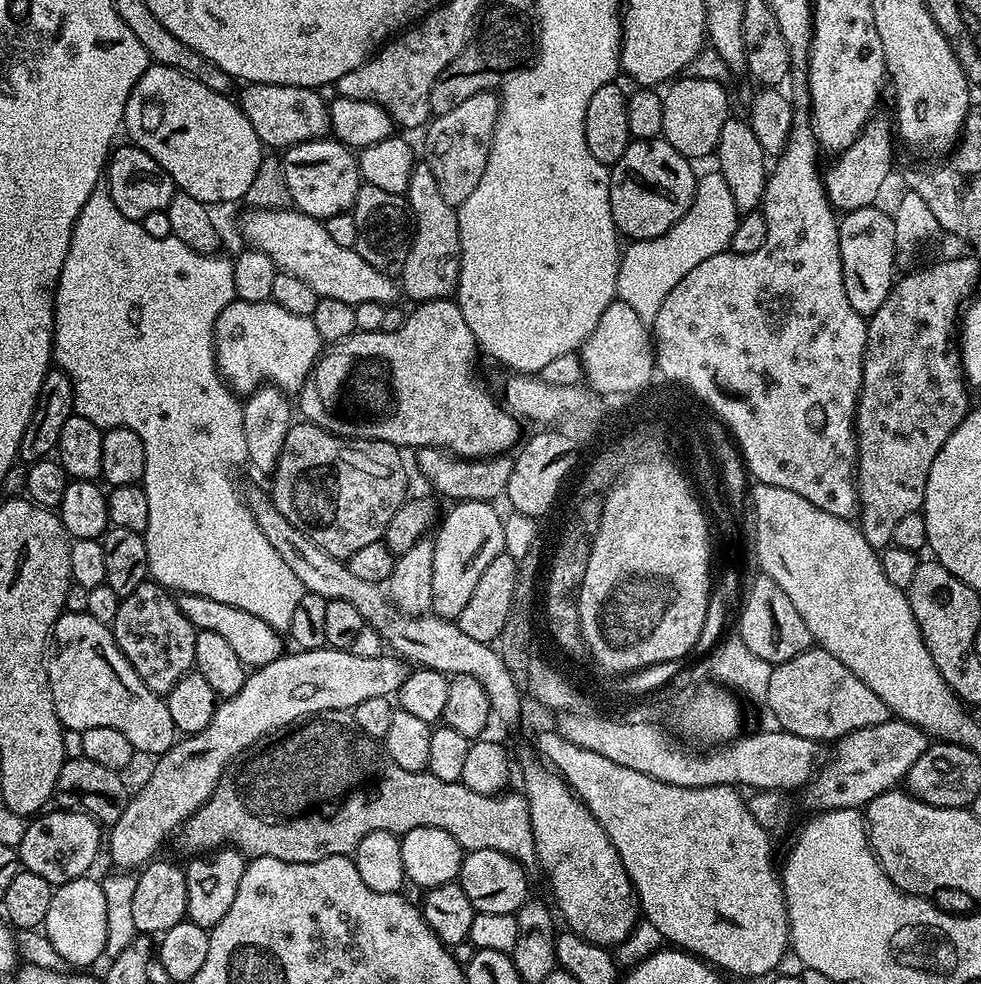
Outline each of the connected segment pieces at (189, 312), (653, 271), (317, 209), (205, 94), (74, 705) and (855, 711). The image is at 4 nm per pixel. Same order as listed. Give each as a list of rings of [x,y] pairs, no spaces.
[[[96,187],[90,194],[86,206],[82,208],[82,214],[78,214],[78,222],[70,238],[70,250],[66,254],[66,262],[62,266],[60,281],[54,293],[56,321],[52,331],[52,355],[55,367],[61,368],[76,387],[75,415],[90,418],[90,422],[94,422],[94,426],[102,430],[129,428],[138,434],[138,438],[142,438],[146,450],[146,470],[142,487],[150,502],[150,522],[148,529],[143,532],[149,577],[176,594],[206,594],[206,598],[214,598],[214,602],[238,606],[238,610],[246,610],[246,614],[262,618],[262,622],[284,634],[287,633],[290,618],[294,618],[294,610],[298,606],[298,601],[304,597],[305,591],[302,582],[298,582],[298,577],[292,573],[290,566],[282,562],[281,555],[270,546],[269,539],[258,528],[258,522],[249,508],[245,493],[240,493],[240,488],[236,485],[236,471],[248,464],[248,451],[246,430],[242,426],[244,406],[241,397],[228,387],[216,364],[216,323],[222,310],[226,310],[226,306],[230,306],[236,299],[232,260],[220,255],[196,252],[177,236],[154,238],[146,234],[141,221],[126,218],[126,214],[122,214],[122,210],[114,206],[112,199],[108,197],[107,187]]]
[[[719,170],[711,171],[697,179],[691,206],[666,234],[649,240],[633,240],[620,253],[616,295],[634,309],[644,324],[652,325],[670,290],[674,290],[694,266],[706,262],[706,258],[714,258],[714,254],[729,251],[742,214],[734,206],[726,178],[722,178]]]
[[[321,138],[316,140],[304,141],[287,149],[283,153],[282,163],[284,166],[284,177],[286,186],[290,190],[292,204],[299,211],[313,216],[314,219],[321,222],[328,220],[334,214],[342,214],[349,211],[362,183],[360,178],[360,161],[357,153],[346,145],[341,144],[335,138]]]
[[[153,63],[142,78],[138,78],[126,102],[123,127],[132,135],[129,136],[131,143],[150,154],[150,158],[170,174],[179,191],[209,206],[228,204],[231,200],[243,201],[266,155],[258,134],[254,134],[254,126],[250,126],[250,118],[246,118],[231,95],[210,90],[210,86],[198,82],[190,74],[165,64]]]
[[[64,611],[52,627],[50,640],[54,647],[46,660],[48,689],[52,695],[54,710],[65,729],[85,732],[90,730],[90,726],[111,726],[121,734],[126,734],[130,746],[137,753],[145,752],[146,755],[152,756],[151,758],[158,758],[163,752],[170,751],[178,739],[178,733],[174,726],[174,718],[170,718],[168,701],[165,697],[150,691],[146,682],[138,678],[134,666],[130,666],[126,654],[122,654],[122,650],[116,644],[109,625],[98,622],[98,618],[91,616],[88,611]]]
[[[819,646],[807,648],[802,654],[773,667],[766,707],[783,731],[817,742],[835,742],[854,730],[878,726],[890,719],[886,702],[882,702],[858,674],[842,666],[834,654]]]

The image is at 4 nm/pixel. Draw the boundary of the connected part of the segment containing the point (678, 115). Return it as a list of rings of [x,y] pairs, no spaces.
[[[684,76],[671,81],[662,92],[663,139],[693,162],[699,162],[703,156],[711,157],[718,146],[718,134],[722,134],[722,122],[730,118],[727,91],[725,85],[702,78]]]

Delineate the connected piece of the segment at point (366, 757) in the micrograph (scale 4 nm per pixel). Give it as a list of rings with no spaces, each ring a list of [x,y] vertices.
[[[351,711],[347,712],[319,712],[313,716],[305,716],[303,720],[291,725],[287,730],[273,735],[267,742],[261,743],[255,750],[249,751],[239,762],[233,763],[225,772],[214,794],[195,814],[188,819],[179,833],[178,839],[184,843],[184,848],[188,854],[203,854],[215,849],[231,845],[239,848],[245,857],[255,858],[258,856],[269,856],[270,858],[282,858],[282,862],[318,862],[327,856],[348,856],[355,853],[358,842],[366,838],[366,834],[374,834],[374,830],[386,830],[403,834],[414,830],[418,826],[434,826],[438,830],[446,830],[454,842],[458,842],[461,848],[473,852],[474,850],[502,850],[510,858],[514,858],[519,864],[525,866],[535,865],[536,847],[534,846],[534,834],[530,824],[530,810],[528,809],[528,799],[519,791],[505,791],[503,794],[487,796],[486,794],[474,794],[463,782],[442,782],[442,778],[434,778],[434,774],[427,772],[411,772],[402,770],[398,762],[394,762],[384,751],[379,739],[358,734],[356,720]]]

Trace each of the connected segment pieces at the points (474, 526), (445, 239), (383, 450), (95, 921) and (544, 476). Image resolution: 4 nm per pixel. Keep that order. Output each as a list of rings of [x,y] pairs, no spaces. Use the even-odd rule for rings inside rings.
[[[462,501],[451,505],[452,509],[444,516],[436,536],[434,546],[434,598],[432,612],[444,620],[455,620],[466,606],[470,593],[482,578],[482,570],[490,566],[493,558],[505,551],[504,521],[496,513],[497,505],[486,501]]]
[[[418,162],[410,174],[407,193],[408,205],[416,220],[414,242],[410,254],[406,254],[406,266],[402,266],[398,277],[399,287],[412,302],[421,300],[443,300],[455,293],[460,281],[460,239],[458,238],[457,209],[438,190],[438,181],[430,166]]]
[[[293,423],[290,434],[286,434],[286,446],[282,446],[276,468],[270,473],[272,502],[279,514],[322,546],[326,554],[346,558],[354,554],[354,550],[362,550],[362,546],[369,542],[383,540],[390,518],[409,495],[408,472],[400,456],[403,456],[401,449],[390,442],[345,438],[335,436],[317,424]]]
[[[80,877],[57,885],[51,896],[50,907],[43,929],[54,950],[67,965],[90,966],[106,951],[106,898],[101,883],[93,877]]]
[[[536,430],[536,433],[529,440],[527,437],[519,445],[518,451],[515,453],[512,461],[513,469],[510,470],[506,491],[506,499],[508,498],[509,502],[512,503],[510,506],[512,512],[542,518],[551,508],[553,511],[558,500],[556,495],[561,495],[570,476],[568,465],[573,465],[578,461],[575,442],[564,432],[552,431],[556,430]]]

